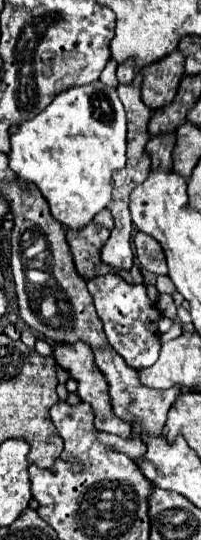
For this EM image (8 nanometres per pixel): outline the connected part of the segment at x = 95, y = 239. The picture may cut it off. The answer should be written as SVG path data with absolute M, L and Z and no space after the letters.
M106 209L102 215L98 215L98 219L94 219L94 223L90 223L90 227L86 227L86 231L78 231L78 235L70 235L70 231L66 231L66 241L70 245L76 271L82 279L90 281L102 273L110 273L110 267L104 267L100 261L100 251L112 227L112 215Z

